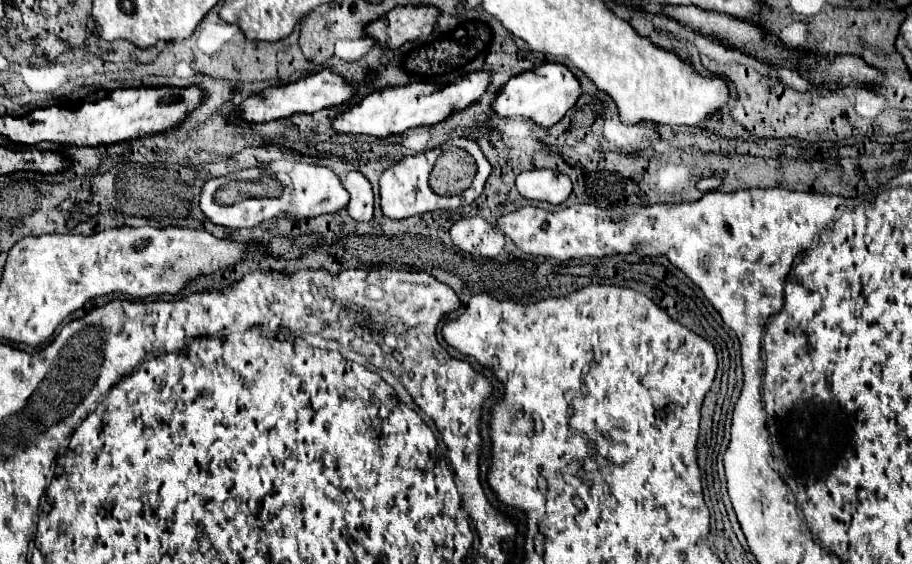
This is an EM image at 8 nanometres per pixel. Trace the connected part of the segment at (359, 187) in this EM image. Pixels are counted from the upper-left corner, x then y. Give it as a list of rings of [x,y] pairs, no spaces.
[[[354,170],[348,172],[348,178],[344,178],[344,188],[350,192],[350,204],[348,214],[358,222],[368,222],[374,216],[374,192],[370,180]]]

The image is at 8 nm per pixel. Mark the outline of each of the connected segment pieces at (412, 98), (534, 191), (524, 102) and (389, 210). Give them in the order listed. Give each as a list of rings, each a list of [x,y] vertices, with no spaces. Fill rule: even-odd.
[[[480,70],[472,72],[464,78],[458,78],[448,84],[426,84],[426,82],[412,82],[406,86],[386,88],[374,94],[368,94],[360,102],[352,104],[344,114],[340,114],[334,120],[336,132],[352,132],[352,134],[370,134],[370,136],[390,136],[390,134],[402,134],[416,126],[434,126],[438,122],[448,120],[452,114],[466,110],[468,106],[480,102],[480,98],[486,94],[490,86],[492,72]]]
[[[530,170],[518,174],[516,188],[528,200],[560,204],[570,196],[572,182],[568,176],[552,170]]]
[[[548,62],[542,64],[534,70],[528,70],[516,78],[512,78],[504,90],[500,92],[500,96],[494,102],[494,112],[500,116],[508,116],[508,118],[530,118],[540,126],[554,126],[556,122],[560,122],[568,110],[572,110],[578,102],[578,98],[582,96],[582,86],[578,82],[578,78],[560,62]]]
[[[416,154],[416,156],[408,156],[408,158],[396,162],[392,168],[388,168],[380,176],[380,206],[388,218],[402,220],[402,218],[410,218],[416,214],[458,206],[456,200],[436,200],[436,194],[428,182],[432,166],[434,166],[432,158],[428,158],[426,154]]]

